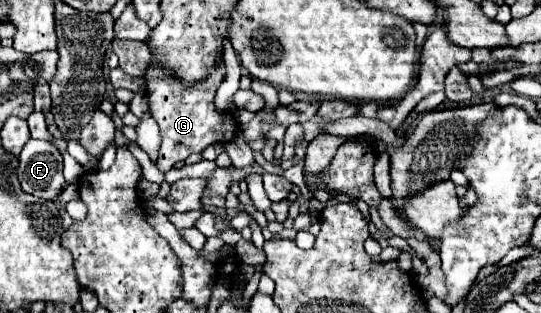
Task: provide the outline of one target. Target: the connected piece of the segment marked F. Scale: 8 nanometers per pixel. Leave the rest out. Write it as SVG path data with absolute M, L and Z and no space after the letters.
M29 139L19 155L17 177L23 191L55 201L65 185L59 151L49 141Z

